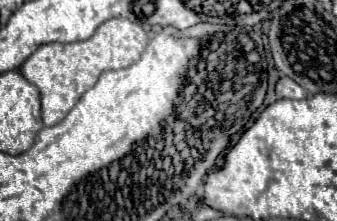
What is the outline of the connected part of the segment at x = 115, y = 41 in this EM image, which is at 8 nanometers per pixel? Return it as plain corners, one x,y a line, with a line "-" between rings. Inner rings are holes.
108,19
86,41
76,43
48,43
40,45
20,67
20,73
40,89
42,121
46,127
56,125
74,107
74,103
88,91
96,79
110,69
124,69
136,63
146,49
148,35
140,23
128,19

